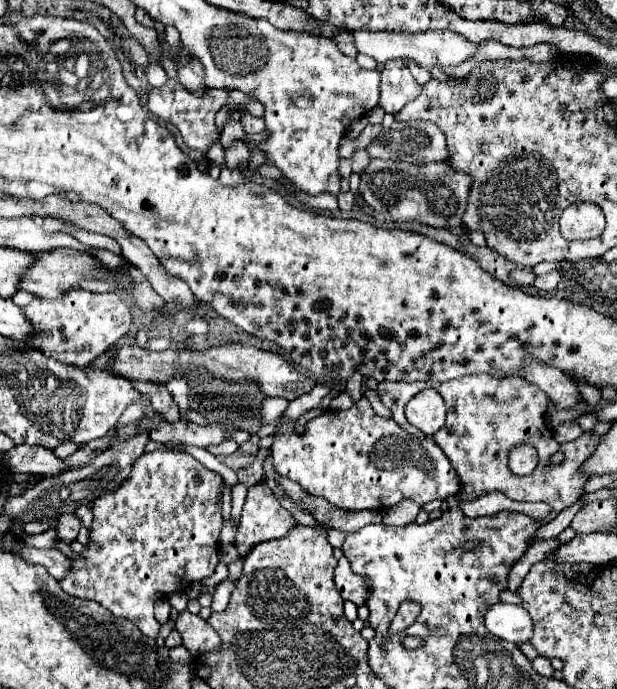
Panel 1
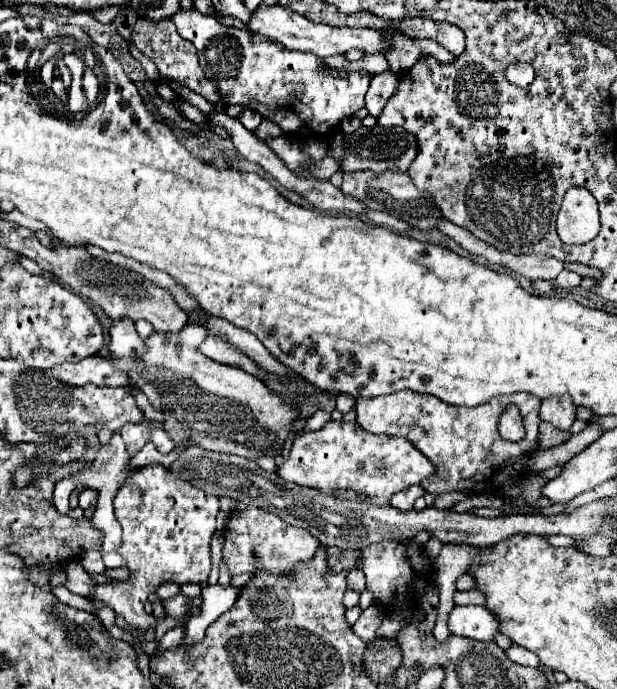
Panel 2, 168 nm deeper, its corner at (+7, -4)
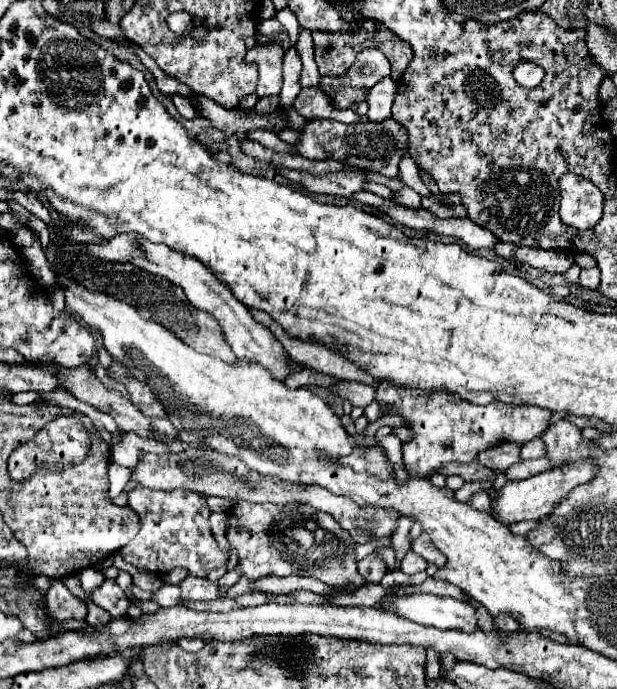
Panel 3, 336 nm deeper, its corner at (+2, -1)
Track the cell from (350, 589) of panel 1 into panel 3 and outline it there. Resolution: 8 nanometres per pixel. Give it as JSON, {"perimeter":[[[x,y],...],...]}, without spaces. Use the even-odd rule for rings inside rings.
{"perimeter":[[[371,553],[371,555],[367,555],[365,559],[359,561],[357,571],[367,583],[379,583],[385,575],[385,561],[379,555]]]}

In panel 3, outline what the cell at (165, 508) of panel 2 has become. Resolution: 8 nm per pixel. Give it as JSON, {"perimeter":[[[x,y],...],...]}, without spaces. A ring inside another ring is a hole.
{"perimeter":[[[135,487],[127,493],[127,507],[137,511],[137,517],[141,519],[141,531],[131,545],[123,547],[125,559],[135,567],[161,575],[175,567],[185,567],[193,577],[207,577],[211,569],[223,567],[227,563],[227,553],[217,547],[211,533],[211,509],[205,501],[205,495],[185,489],[153,491]]]}

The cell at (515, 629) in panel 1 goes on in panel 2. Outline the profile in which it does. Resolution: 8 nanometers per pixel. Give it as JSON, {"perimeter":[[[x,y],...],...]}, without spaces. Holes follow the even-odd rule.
{"perimeter":[[[454,606],[448,614],[446,626],[450,634],[488,642],[498,632],[494,614],[484,606]]]}

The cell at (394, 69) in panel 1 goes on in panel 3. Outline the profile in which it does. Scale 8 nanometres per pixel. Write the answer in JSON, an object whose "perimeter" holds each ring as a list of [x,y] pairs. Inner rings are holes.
{"perimeter":[[[391,77],[381,79],[377,85],[373,85],[369,89],[369,113],[367,117],[371,121],[381,121],[381,119],[389,119],[391,117],[391,105],[393,105],[393,97],[397,91],[397,83]]]}

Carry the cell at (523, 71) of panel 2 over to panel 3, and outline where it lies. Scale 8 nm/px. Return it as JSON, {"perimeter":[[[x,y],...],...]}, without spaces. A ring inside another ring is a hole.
{"perimeter":[[[521,61],[513,70],[514,79],[526,88],[537,87],[541,83],[544,74],[540,66],[527,61]]]}

